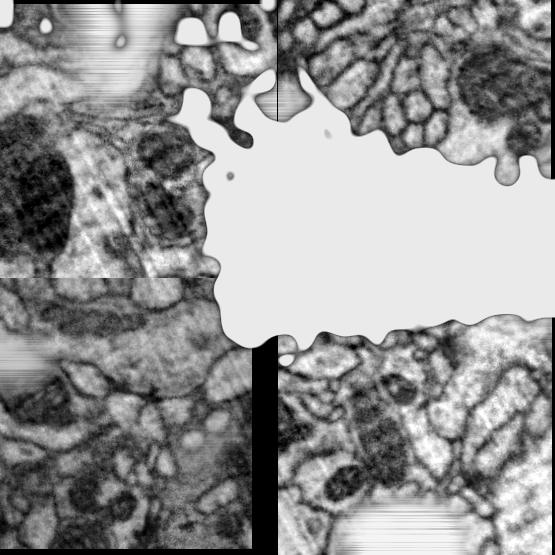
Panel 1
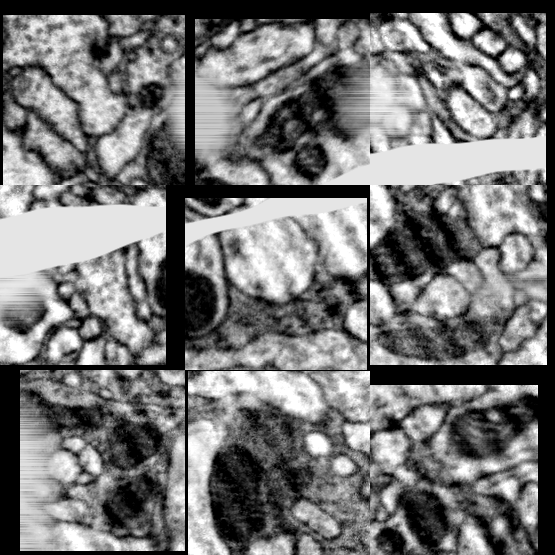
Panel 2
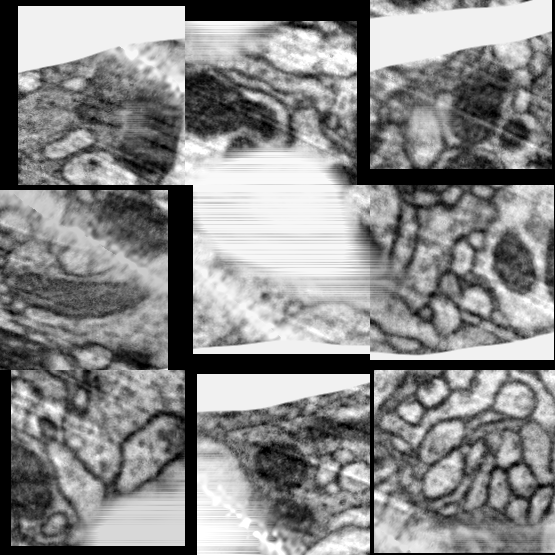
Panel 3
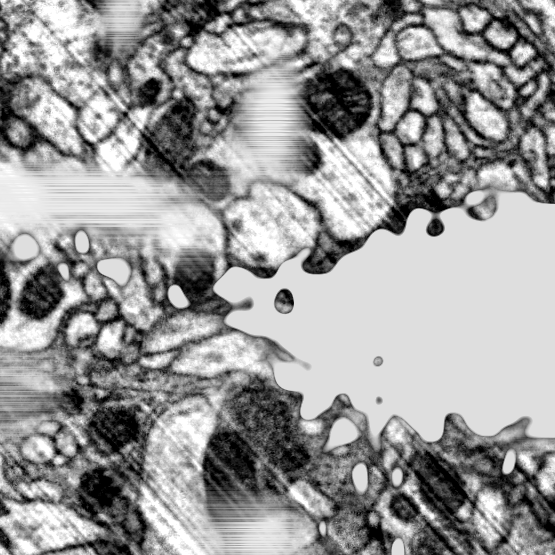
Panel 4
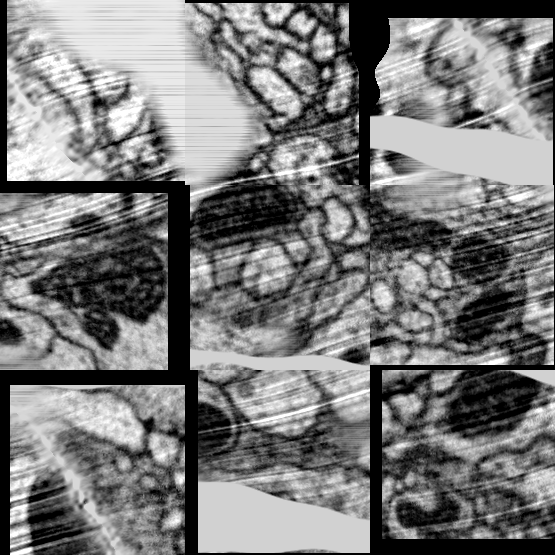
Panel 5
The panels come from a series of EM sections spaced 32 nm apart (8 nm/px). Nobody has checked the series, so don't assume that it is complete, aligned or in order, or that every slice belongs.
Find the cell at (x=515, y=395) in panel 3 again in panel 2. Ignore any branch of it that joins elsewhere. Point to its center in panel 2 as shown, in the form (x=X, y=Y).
(x=397, y=35)

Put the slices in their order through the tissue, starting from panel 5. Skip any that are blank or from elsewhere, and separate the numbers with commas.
5, 1, 2, 4, 3

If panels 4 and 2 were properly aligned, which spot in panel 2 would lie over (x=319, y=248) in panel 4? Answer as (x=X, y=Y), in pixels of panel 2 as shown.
(x=319, y=277)

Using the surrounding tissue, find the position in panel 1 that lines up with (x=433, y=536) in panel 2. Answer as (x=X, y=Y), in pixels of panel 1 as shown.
(x=80, y=500)

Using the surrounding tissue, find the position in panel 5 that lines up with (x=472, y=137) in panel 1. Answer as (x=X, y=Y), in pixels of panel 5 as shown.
(x=150, y=333)

